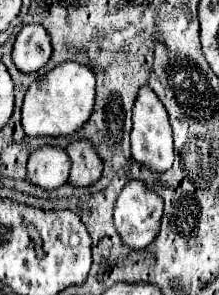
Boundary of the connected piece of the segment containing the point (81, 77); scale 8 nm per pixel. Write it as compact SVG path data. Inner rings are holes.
M62 63L56 69L52 69L46 77L36 79L22 103L22 127L24 133L34 137L34 135L70 135L78 131L90 117L92 107L94 107L94 73L90 67L80 65L80 63Z

